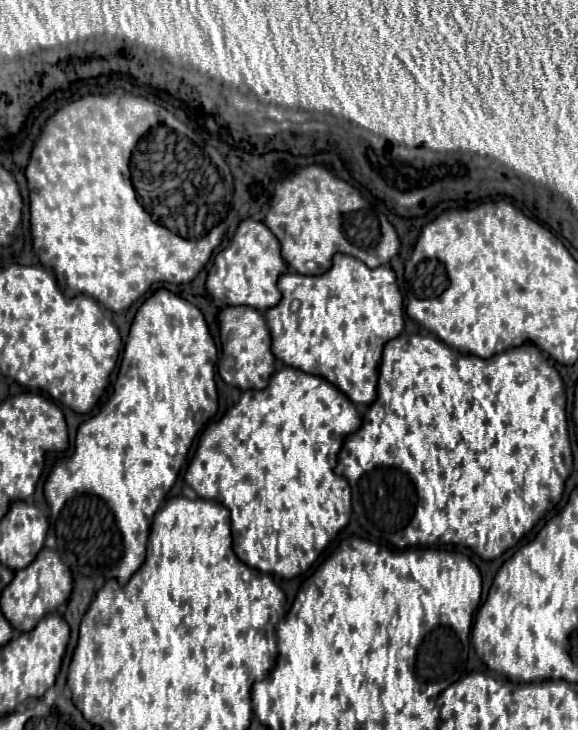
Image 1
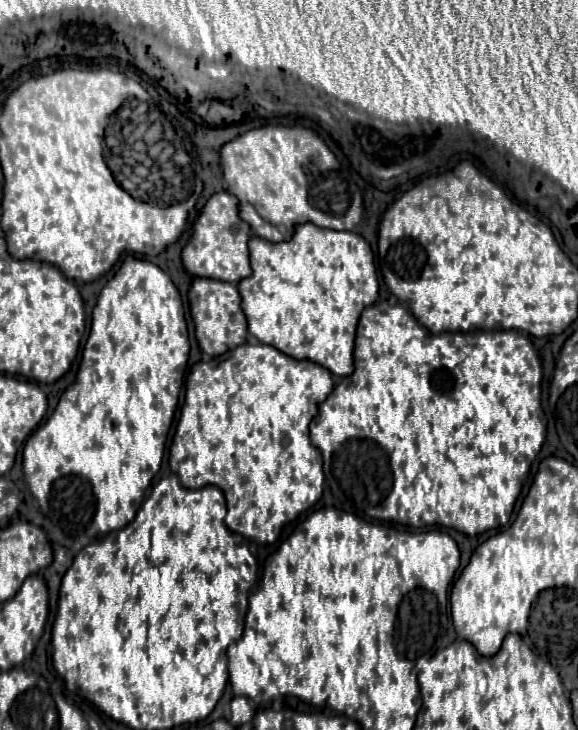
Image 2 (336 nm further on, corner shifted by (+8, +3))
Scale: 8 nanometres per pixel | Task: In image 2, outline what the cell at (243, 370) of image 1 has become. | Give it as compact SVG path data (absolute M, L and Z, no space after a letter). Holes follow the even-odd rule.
M196 278L188 292L188 300L190 300L192 320L196 326L196 340L202 348L202 352L206 352L210 358L222 356L222 354L230 352L232 348L238 348L240 344L246 342L248 322L246 322L246 314L242 312L242 306L240 306L242 300L240 300L238 288L234 284L210 280L210 278Z

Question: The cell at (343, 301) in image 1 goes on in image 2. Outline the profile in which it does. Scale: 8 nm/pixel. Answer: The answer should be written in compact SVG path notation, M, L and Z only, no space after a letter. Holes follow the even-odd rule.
M300 224L296 226L296 232L292 236L290 242L280 242L280 244L272 244L268 240L262 240L262 238L250 238L248 242L248 248L250 248L250 264L252 264L252 276L246 278L246 280L240 280L238 282L238 292L242 296L242 310L248 318L248 332L258 338L258 342L262 344L268 344L268 346L274 346L278 348L282 354L294 358L294 360L310 360L310 362L316 362L324 368L328 368L332 374L340 376L340 378L346 378L354 372L354 338L356 338L356 326L358 326L358 320L360 320L360 314L364 308L372 306L378 298L378 276L376 276L376 266L374 266L374 254L372 254L372 248L370 244L360 236L360 234L354 234L354 232L336 232L336 230L324 230L324 228L318 228L314 224Z

